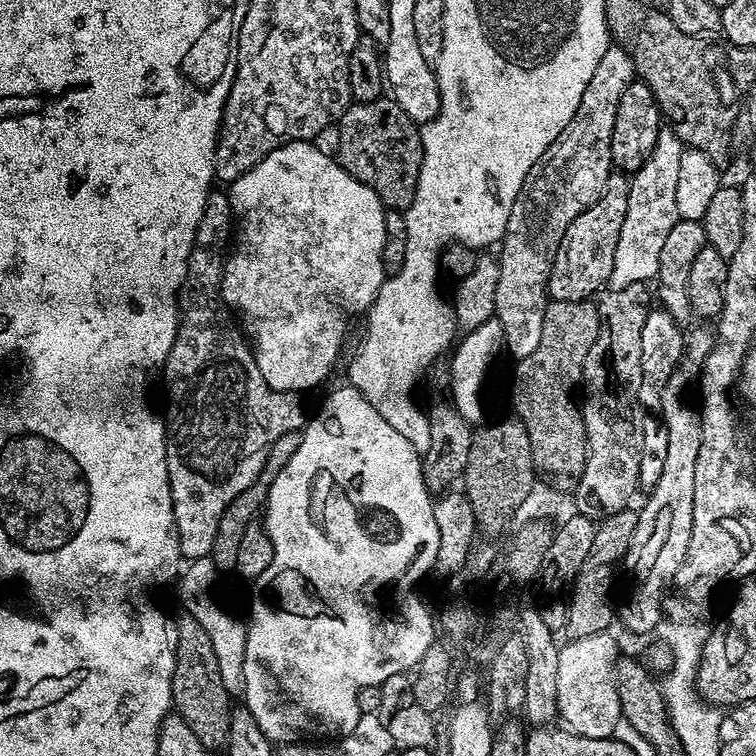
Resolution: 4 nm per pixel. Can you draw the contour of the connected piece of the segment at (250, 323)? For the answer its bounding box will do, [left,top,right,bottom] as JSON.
[218,140,388,394]

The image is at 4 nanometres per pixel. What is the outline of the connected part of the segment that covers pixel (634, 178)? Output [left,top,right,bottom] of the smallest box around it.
[607,126,684,288]

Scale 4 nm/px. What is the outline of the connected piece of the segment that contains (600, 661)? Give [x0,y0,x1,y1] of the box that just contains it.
[558,631,622,739]

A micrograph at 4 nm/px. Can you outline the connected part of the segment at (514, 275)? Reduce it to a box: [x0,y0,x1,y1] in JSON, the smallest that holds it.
[495,46,634,361]

